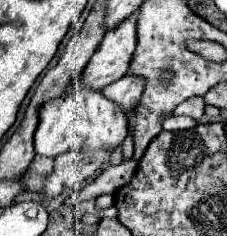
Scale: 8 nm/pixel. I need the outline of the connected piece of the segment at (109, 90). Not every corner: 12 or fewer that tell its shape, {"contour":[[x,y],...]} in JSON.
{"contour":[[127,73],[103,95],[129,111],[143,95],[143,79]]}

